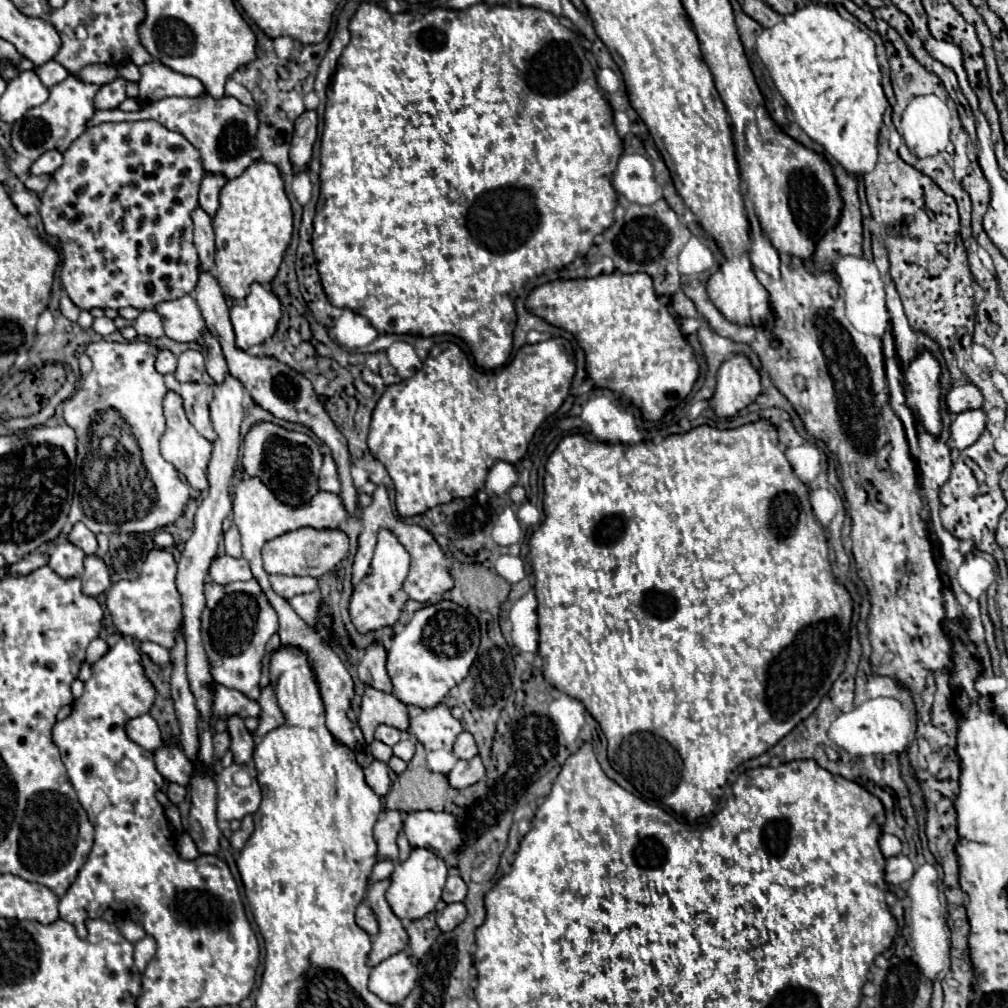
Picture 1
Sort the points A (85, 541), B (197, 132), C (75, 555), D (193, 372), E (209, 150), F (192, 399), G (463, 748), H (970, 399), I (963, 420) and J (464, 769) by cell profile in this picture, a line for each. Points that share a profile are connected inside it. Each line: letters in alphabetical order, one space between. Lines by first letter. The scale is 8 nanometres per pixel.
A
B E
C
D
F
G
H
I
J

